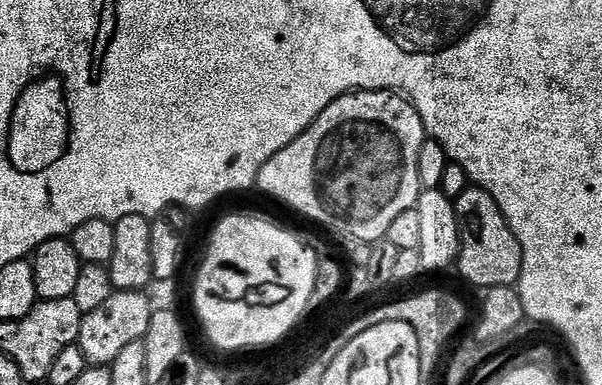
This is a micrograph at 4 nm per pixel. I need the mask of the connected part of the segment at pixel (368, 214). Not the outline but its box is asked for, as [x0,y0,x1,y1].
[256,90,428,244]

